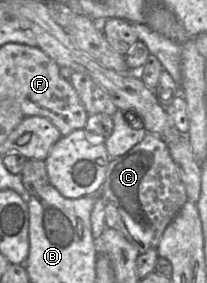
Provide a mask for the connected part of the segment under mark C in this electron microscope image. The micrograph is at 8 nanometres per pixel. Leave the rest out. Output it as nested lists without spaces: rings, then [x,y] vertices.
[[[146,133],[145,137],[125,154],[111,158],[100,190],[100,197],[104,204],[106,226],[122,233],[140,253],[157,247],[165,228],[188,200],[167,143],[152,133]]]

